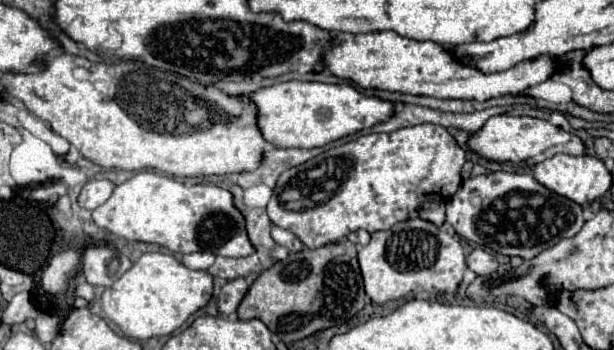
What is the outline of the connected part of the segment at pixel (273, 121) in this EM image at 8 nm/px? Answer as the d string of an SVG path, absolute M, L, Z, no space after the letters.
M282 82L260 88L246 96L256 104L256 122L266 142L272 146L318 148L338 138L350 136L358 130L368 130L378 122L390 118L394 104L374 96L364 96L350 84L322 84L322 82Z

